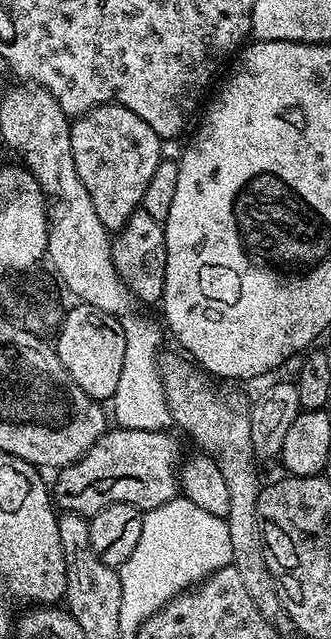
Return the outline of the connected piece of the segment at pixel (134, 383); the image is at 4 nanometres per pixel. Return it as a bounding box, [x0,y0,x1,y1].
[109,314,171,431]

